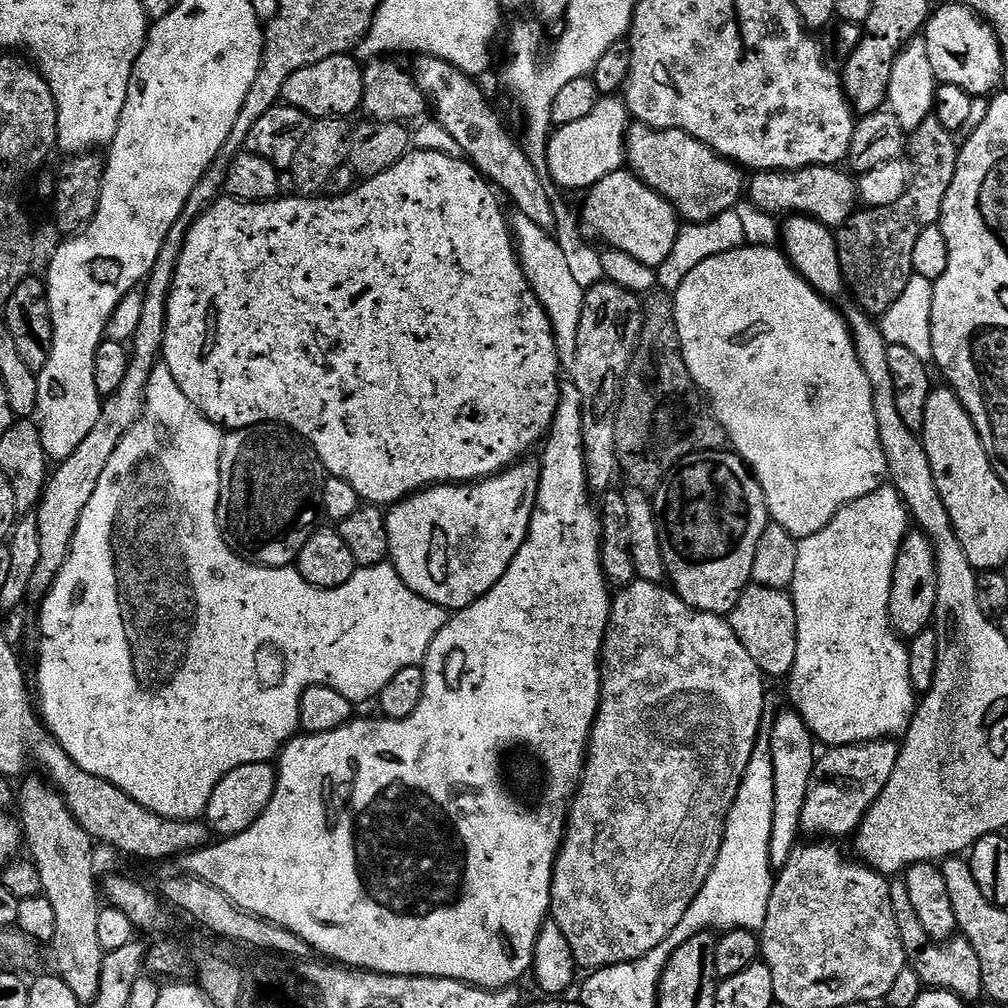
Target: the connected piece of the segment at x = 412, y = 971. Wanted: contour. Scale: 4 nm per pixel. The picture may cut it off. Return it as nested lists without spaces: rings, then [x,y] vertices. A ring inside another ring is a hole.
[[[571,382],[561,383],[560,401],[556,406],[556,413],[552,419],[552,427],[549,428],[546,439],[543,441],[544,457],[539,457],[540,481],[538,482],[538,498],[534,506],[534,514],[530,518],[530,530],[526,542],[522,542],[522,550],[510,562],[510,570],[502,574],[502,578],[494,585],[490,591],[482,598],[478,598],[468,608],[461,608],[449,619],[446,626],[434,638],[430,646],[428,656],[423,662],[424,669],[424,693],[422,702],[418,702],[418,710],[410,714],[410,718],[401,720],[390,720],[379,718],[380,720],[359,720],[353,718],[347,724],[343,724],[338,730],[330,730],[326,734],[307,734],[297,735],[284,745],[275,765],[276,770],[276,789],[274,798],[270,798],[270,806],[246,830],[237,836],[229,836],[221,839],[220,844],[213,843],[207,848],[200,848],[196,852],[190,852],[183,857],[183,871],[189,876],[197,876],[222,890],[230,902],[234,902],[242,910],[254,914],[258,918],[266,918],[286,930],[290,930],[302,938],[312,947],[313,953],[322,955],[329,961],[349,968],[363,968],[366,972],[381,972],[391,976],[441,976],[442,978],[454,978],[464,984],[472,984],[475,988],[510,988],[513,987],[524,975],[529,975],[532,966],[532,955],[536,953],[536,943],[538,934],[542,926],[549,919],[552,910],[552,875],[556,865],[556,856],[560,853],[560,843],[564,840],[564,830],[568,826],[568,809],[572,806],[572,797],[576,794],[576,789],[580,787],[580,776],[584,773],[584,758],[588,754],[588,739],[594,726],[594,718],[600,709],[600,658],[604,651],[604,635],[608,629],[608,615],[612,609],[612,596],[610,595],[610,585],[604,579],[604,571],[600,565],[600,513],[591,504],[590,493],[588,490],[588,479],[586,478],[586,466],[584,465],[584,447],[582,446],[582,394],[578,394],[578,386]]]

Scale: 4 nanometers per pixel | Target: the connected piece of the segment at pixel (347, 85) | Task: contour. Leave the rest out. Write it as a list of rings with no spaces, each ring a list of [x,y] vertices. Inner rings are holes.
[[[345,54],[334,58],[322,58],[314,66],[302,66],[290,78],[286,78],[283,103],[302,110],[310,118],[352,118],[361,111],[364,102],[364,68],[355,55]]]

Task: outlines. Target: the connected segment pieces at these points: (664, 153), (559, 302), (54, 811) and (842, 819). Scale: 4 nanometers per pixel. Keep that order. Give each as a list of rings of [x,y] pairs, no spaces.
[[[629,123],[628,136],[624,139],[624,151],[626,153],[626,164],[638,179],[650,190],[654,190],[662,198],[669,200],[677,210],[681,221],[690,224],[701,224],[718,218],[718,214],[726,214],[737,207],[740,196],[746,192],[746,176],[739,164],[724,156],[717,156],[702,142],[698,142],[690,134],[682,130],[662,130],[651,128],[645,124]]]
[[[516,212],[511,217],[510,227],[514,233],[520,265],[524,267],[528,279],[528,287],[534,290],[538,302],[542,302],[550,318],[561,365],[570,370],[574,366],[574,358],[578,350],[578,322],[582,322],[585,291],[582,286],[578,286],[577,280],[573,279],[565,255],[559,249],[555,237],[547,229],[530,222],[530,218],[526,218],[526,214],[521,212]]]
[[[31,776],[18,788],[18,823],[26,837],[27,855],[38,866],[38,875],[42,877],[42,894],[56,911],[56,933],[50,945],[56,959],[54,972],[70,986],[80,1004],[91,1006],[98,994],[98,982],[102,982],[104,961],[104,951],[98,943],[102,888],[98,876],[96,880],[96,860],[92,857],[94,841],[75,820],[62,793],[47,779]]]
[[[872,740],[868,744],[847,744],[832,748],[821,755],[814,766],[810,790],[806,790],[806,806],[802,806],[800,831],[808,838],[851,837],[864,816],[874,806],[894,766],[898,762],[899,747],[892,740]]]

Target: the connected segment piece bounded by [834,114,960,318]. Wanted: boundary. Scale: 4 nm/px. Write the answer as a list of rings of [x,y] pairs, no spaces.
[[[935,114],[928,116],[926,122],[922,122],[922,126],[916,128],[906,140],[907,159],[913,165],[920,164],[920,181],[917,184],[915,181],[908,191],[902,194],[902,198],[898,198],[898,202],[881,208],[865,207],[854,213],[843,226],[835,229],[838,262],[842,266],[847,291],[850,296],[852,292],[851,299],[860,305],[861,310],[873,318],[883,316],[886,310],[890,310],[890,306],[894,306],[894,302],[898,302],[898,298],[902,298],[902,290],[906,290],[910,278],[914,275],[914,245],[917,244],[922,230],[939,225],[944,195],[946,190],[950,190],[950,182],[954,182],[956,163],[960,157],[956,140],[957,137],[944,129]]]

